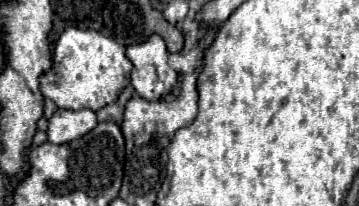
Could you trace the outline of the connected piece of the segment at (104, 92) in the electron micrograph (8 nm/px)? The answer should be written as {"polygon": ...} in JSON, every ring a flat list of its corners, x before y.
{"polygon":[[66,28,56,42,52,68,40,76,44,98,50,98,58,108,90,108,94,112,116,102,120,92,130,84,132,62,126,58,124,50,122,44,98,34,96,30]]}

